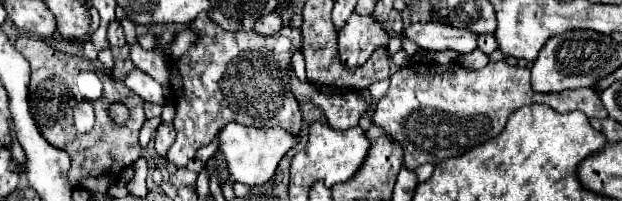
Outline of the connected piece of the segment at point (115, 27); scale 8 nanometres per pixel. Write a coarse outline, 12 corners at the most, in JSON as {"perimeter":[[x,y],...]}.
{"perimeter":[[118,20],[108,24],[108,40],[112,46],[124,46],[124,32]]}

